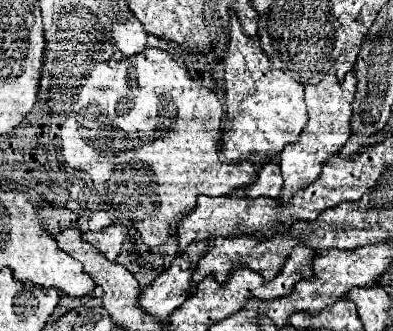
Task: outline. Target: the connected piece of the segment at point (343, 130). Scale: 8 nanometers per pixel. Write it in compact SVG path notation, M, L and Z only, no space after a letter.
M333 69L317 85L305 87L305 103L307 103L309 121L307 121L305 129L301 131L301 137L295 143L285 145L285 149L281 151L281 157L279 157L281 173L285 179L285 185L283 185L285 191L281 193L283 203L287 203L295 191L311 185L319 177L323 161L329 155L337 153L351 137L351 133L353 133L351 131L351 117L353 117L351 105L355 99L355 87L357 87L357 77L353 71L349 71L345 75L345 79L339 81Z

